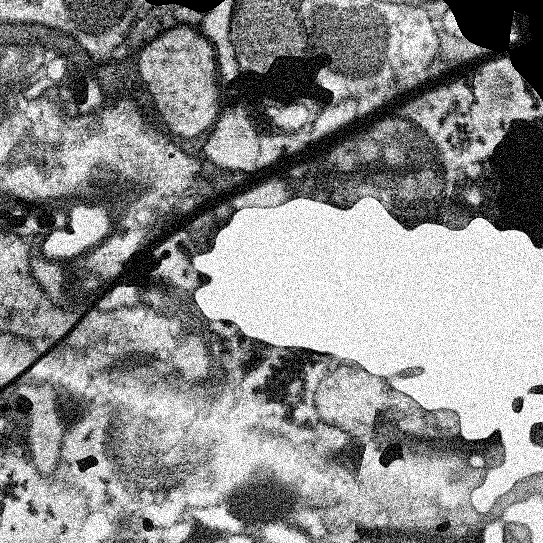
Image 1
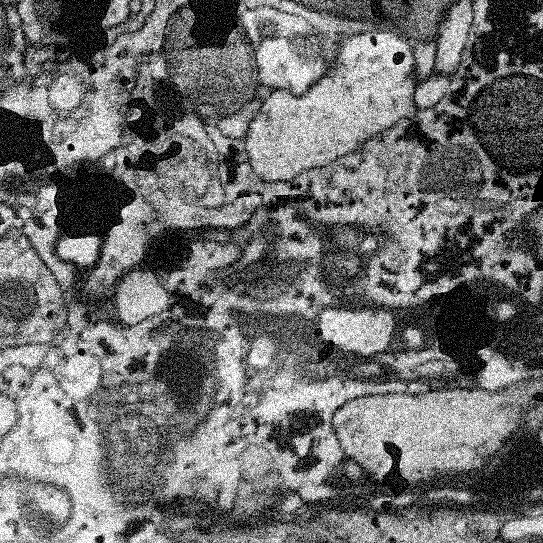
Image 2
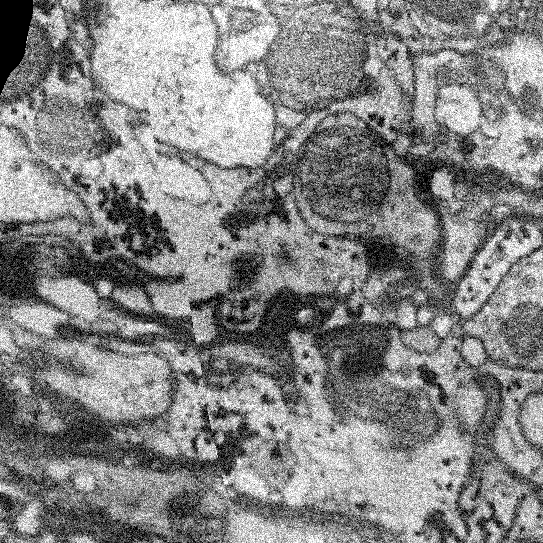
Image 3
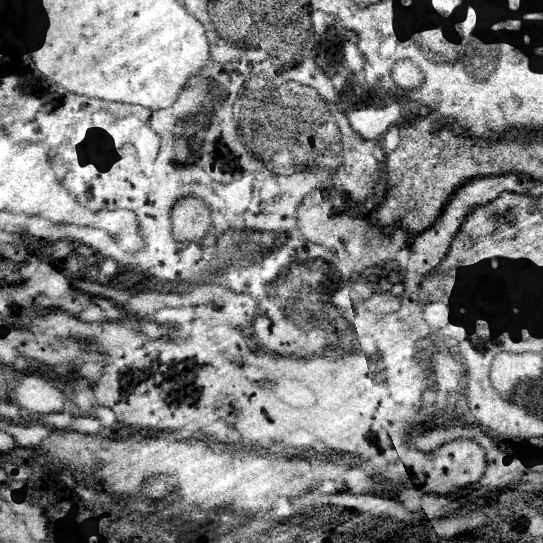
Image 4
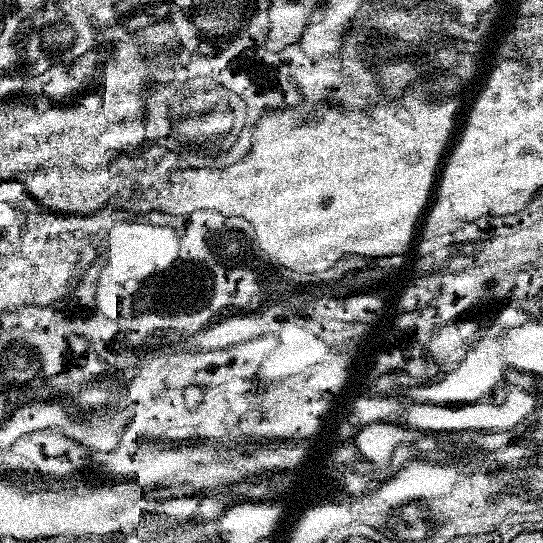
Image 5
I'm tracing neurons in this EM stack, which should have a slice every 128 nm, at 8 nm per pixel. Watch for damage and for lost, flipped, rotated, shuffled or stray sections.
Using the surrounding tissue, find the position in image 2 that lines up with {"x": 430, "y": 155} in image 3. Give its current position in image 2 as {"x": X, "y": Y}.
{"x": 89, "y": 144}

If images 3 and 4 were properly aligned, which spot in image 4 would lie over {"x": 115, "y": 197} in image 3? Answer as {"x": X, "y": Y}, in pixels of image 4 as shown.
{"x": 64, "y": 174}

